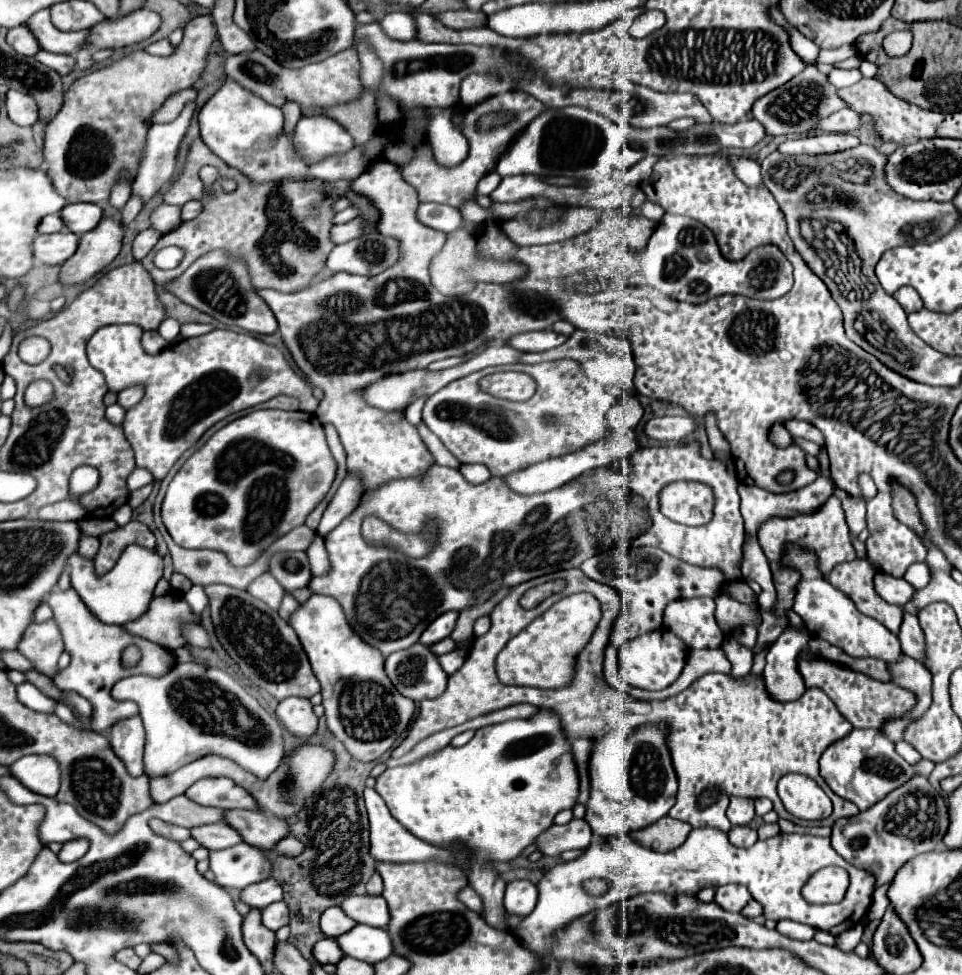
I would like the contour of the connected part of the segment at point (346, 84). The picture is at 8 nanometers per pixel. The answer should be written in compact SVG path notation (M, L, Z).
M251 50L249 54L233 54L225 60L225 76L239 82L243 88L259 94L263 100L275 106L283 106L293 100L301 108L319 108L333 106L339 102L349 102L359 96L361 80L359 80L359 58L357 50L343 50L333 58L325 58L313 66L305 66L301 70L281 68L277 62L261 54L259 50Z

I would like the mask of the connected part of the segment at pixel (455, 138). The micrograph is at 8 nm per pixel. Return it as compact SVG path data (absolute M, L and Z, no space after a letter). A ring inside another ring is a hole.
M429 108L427 140L433 146L433 156L441 166L457 166L469 154L469 144L451 124L451 108Z

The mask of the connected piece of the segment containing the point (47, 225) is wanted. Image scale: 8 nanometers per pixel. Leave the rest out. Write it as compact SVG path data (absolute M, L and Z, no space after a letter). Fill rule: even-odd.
M51 214L51 216L45 216L39 226L37 226L37 232L39 234L53 234L53 232L61 232L65 226L63 226L63 220L59 218L59 214Z

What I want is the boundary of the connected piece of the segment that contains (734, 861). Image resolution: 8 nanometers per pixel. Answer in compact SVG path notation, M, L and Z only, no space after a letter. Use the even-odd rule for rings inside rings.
M695 828L689 834L689 840L679 846L677 850L671 852L655 852L655 850L645 850L641 844L637 844L635 840L631 840L629 836L619 836L613 840L603 840L603 842L591 842L591 846L577 858L571 862L563 862L559 866L553 866L543 878L541 882L585 882L585 880L593 880L593 878L601 878L607 882L629 882L629 894L637 896L643 892L669 892L669 894L697 894L701 888L707 886L721 886L721 884L743 884L747 886L747 890L751 892L751 896L763 906L765 910L765 918L769 920L795 920L807 926L813 926L817 930L825 930L831 932L833 936L839 936L845 928L837 928L839 924L847 922L847 928L855 922L855 914L861 912L863 918L869 912L869 906L873 902L873 892L875 892L875 878L873 874L869 874L867 870L855 868L851 864L847 864L833 848L831 848L831 840L829 838L819 838L819 836L807 836L807 834L785 834L779 832L773 838L767 840L759 840L755 842L751 848L735 848L729 840L727 840L727 832L717 830L717 828ZM825 866L841 866L849 872L851 876L851 884L849 890L845 894L845 898L839 904L807 904L801 896L801 886L807 882L807 878L817 872L819 868Z

